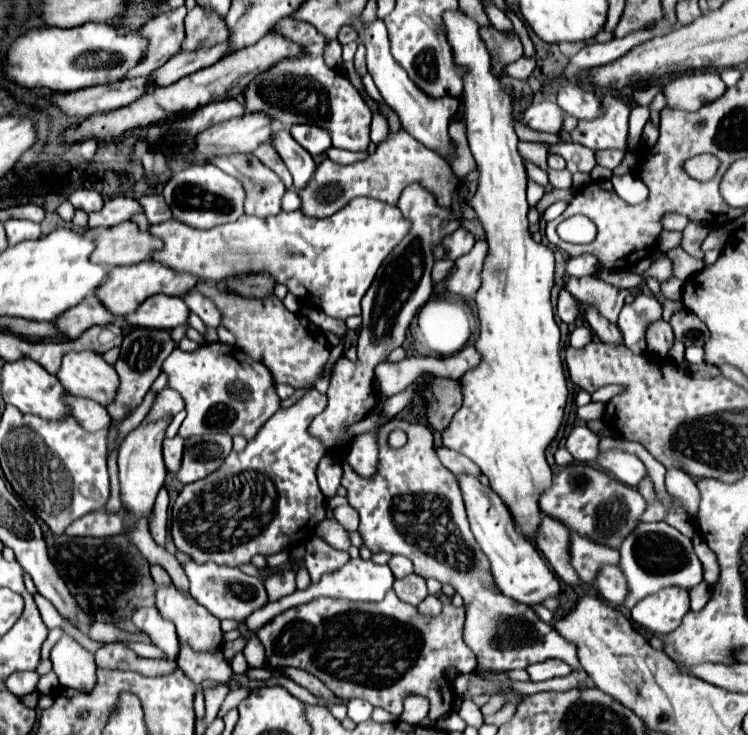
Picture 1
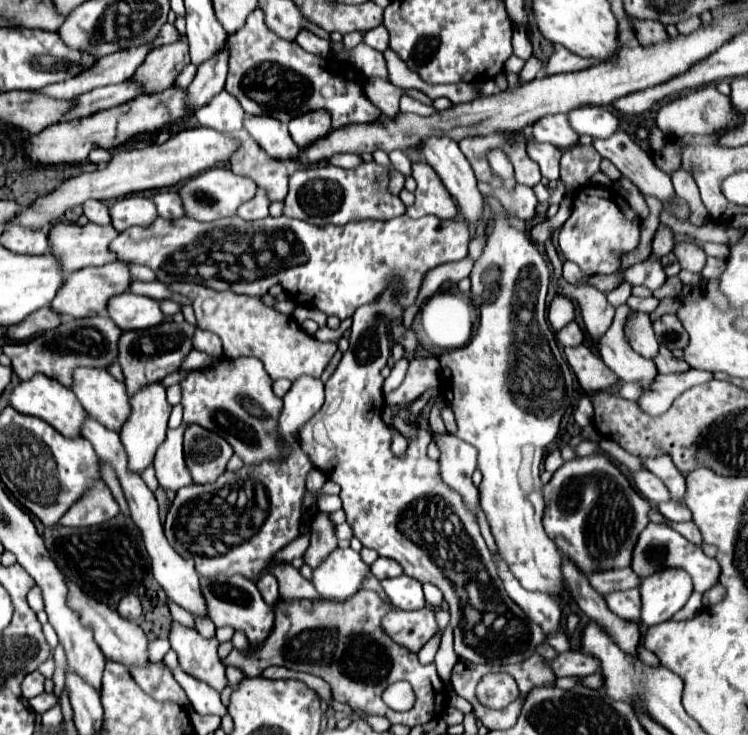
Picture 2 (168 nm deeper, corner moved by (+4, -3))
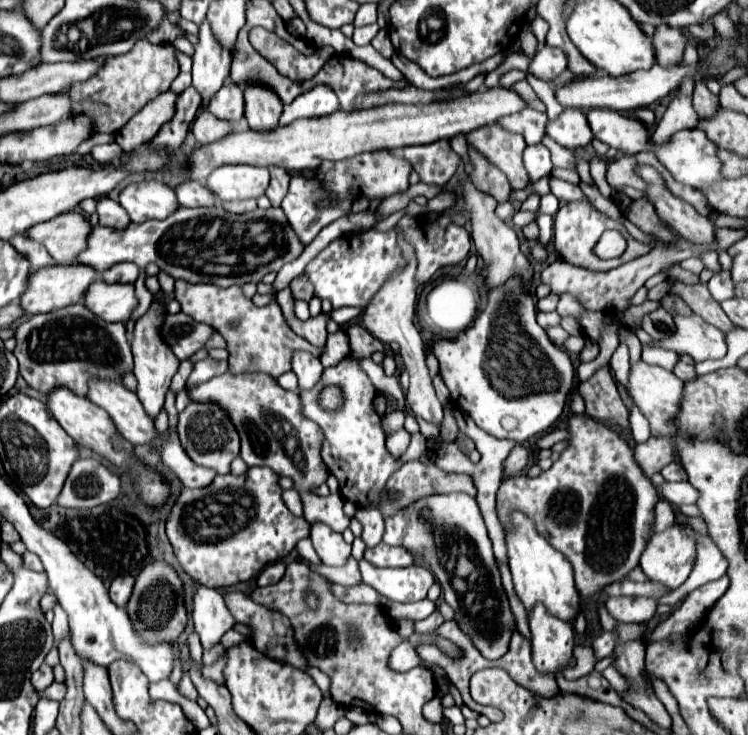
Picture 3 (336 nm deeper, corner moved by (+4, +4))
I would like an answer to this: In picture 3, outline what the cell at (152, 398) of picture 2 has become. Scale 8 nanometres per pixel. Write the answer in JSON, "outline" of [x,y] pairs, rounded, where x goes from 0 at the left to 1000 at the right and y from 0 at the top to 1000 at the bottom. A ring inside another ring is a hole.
{"outline":[[[203,412],[201,423],[187,431],[182,437],[182,445],[179,445],[179,461],[176,461],[176,483],[179,483],[179,510],[184,516],[184,529],[182,529],[182,537],[187,543],[187,548],[193,551],[195,562],[209,570],[211,562],[217,559],[219,554],[219,543],[222,543],[222,535],[227,529],[227,518],[230,513],[235,510],[238,505],[238,497],[241,491],[230,483],[230,478],[225,478],[225,472],[219,472],[219,467],[214,467],[214,453],[209,450],[209,445],[214,445],[214,434],[219,431],[219,418],[211,415],[211,412]]]}

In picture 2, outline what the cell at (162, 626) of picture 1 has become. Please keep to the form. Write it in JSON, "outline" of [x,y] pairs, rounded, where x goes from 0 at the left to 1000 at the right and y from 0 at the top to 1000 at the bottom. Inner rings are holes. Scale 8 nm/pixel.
{"outline":[[[168,808],[160,819],[158,819],[158,835],[168,844],[184,844],[190,835],[190,824],[187,824],[187,814],[182,808]]]}

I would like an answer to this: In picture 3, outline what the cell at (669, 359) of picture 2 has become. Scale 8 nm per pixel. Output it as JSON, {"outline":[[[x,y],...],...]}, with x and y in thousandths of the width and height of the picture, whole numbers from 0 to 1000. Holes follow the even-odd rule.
{"outline":[[[909,483],[906,486],[906,494],[901,497],[901,510],[912,518],[920,518],[920,516],[928,516],[928,491],[920,486],[920,483]]]}

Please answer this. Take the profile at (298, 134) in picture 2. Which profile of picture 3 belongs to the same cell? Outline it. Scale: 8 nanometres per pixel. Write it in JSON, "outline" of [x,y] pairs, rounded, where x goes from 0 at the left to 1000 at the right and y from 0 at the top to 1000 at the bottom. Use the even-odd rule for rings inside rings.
{"outline":[[[420,118],[417,124],[401,129],[401,135],[393,135],[385,146],[380,146],[374,170],[388,170],[396,162],[406,159],[433,159],[447,151],[452,151],[452,135],[444,121],[439,118]]]}

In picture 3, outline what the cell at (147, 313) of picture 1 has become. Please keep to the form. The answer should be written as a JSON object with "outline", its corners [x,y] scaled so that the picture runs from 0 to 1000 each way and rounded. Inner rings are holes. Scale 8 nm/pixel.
{"outline":[[[126,385],[112,404],[112,412],[123,426],[134,429],[139,437],[174,437],[179,420],[184,418],[184,404],[179,399],[179,388],[174,385]]]}

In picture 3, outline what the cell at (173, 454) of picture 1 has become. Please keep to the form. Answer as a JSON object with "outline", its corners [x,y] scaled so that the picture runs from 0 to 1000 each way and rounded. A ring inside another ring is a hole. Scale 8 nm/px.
{"outline":[[[225,532],[225,543],[222,543],[219,556],[225,562],[227,586],[225,586],[225,597],[217,603],[217,614],[214,614],[217,630],[243,654],[246,663],[257,663],[257,665],[275,663],[278,657],[283,657],[289,644],[283,638],[262,633],[243,611],[241,597],[238,597],[238,584],[235,584],[238,581],[238,559],[233,554],[233,540],[235,537],[230,537],[230,532]]]}

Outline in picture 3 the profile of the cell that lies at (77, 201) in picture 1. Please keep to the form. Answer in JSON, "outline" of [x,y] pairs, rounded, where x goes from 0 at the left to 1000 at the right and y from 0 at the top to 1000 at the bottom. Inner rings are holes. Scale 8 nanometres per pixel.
{"outline":[[[144,268],[131,271],[128,290],[134,293],[134,306],[139,306],[139,309],[166,312],[166,309],[171,309],[171,303],[174,303],[171,290],[160,282],[160,276],[155,276],[155,273],[144,271]]]}

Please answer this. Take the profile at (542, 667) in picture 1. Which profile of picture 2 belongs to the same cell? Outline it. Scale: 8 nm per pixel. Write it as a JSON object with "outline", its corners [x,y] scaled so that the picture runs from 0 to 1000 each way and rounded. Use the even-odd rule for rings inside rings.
{"outline":[[[775,887],[749,890],[743,898],[738,898],[733,903],[746,922],[751,922],[751,920],[786,920],[786,917],[799,914],[799,909],[802,909],[802,901],[797,901],[797,895],[786,895],[786,890],[775,890]]]}

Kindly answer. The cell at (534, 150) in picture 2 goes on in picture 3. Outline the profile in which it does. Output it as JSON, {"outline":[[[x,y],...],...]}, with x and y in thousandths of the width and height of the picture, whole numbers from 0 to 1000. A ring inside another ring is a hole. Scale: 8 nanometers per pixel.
{"outline":[[[717,148],[695,151],[695,156],[679,156],[679,162],[668,162],[671,173],[679,173],[690,181],[698,181],[706,197],[725,195],[730,167],[733,167],[733,156],[722,154]]]}

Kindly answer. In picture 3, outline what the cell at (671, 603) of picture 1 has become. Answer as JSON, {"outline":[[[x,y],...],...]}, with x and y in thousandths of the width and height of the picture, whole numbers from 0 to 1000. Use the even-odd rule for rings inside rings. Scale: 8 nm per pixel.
{"outline":[[[898,717],[898,722],[874,728],[866,736],[864,750],[856,758],[856,771],[861,774],[866,788],[880,790],[890,801],[906,801],[920,788],[928,758],[930,758],[930,744],[925,744],[925,733],[914,733],[914,728],[909,728],[909,722],[904,722],[904,717]]]}

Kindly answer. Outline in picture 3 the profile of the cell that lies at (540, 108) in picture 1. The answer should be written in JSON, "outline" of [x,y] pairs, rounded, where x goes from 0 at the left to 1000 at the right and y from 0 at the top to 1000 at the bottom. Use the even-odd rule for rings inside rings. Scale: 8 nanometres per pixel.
{"outline":[[[754,148],[743,162],[733,165],[730,184],[757,203],[773,203],[791,192],[791,178],[775,148]]]}

